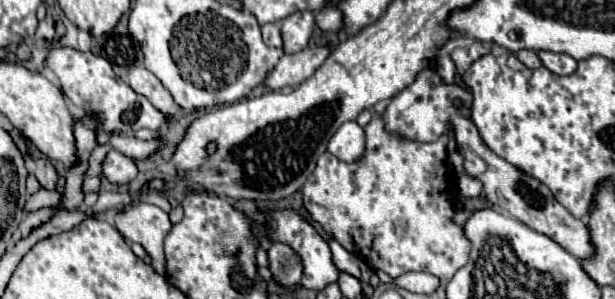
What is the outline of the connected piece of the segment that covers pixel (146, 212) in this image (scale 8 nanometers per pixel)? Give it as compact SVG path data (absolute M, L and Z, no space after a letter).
M134 204L116 212L116 228L126 242L138 242L152 256L152 268L164 274L164 238L172 222L164 210L152 204Z

